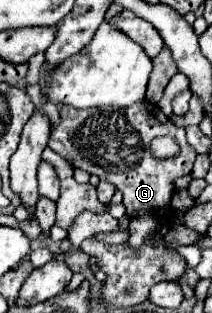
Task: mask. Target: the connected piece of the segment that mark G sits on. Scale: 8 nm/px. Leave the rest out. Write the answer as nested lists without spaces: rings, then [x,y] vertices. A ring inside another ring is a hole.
[[[138,101],[136,105],[130,107],[98,107],[98,109],[76,109],[72,105],[62,105],[60,107],[60,125],[52,127],[48,147],[58,151],[64,159],[68,159],[76,169],[84,169],[90,175],[98,175],[102,181],[108,181],[116,185],[116,189],[124,195],[124,207],[126,215],[132,217],[158,217],[164,221],[174,219],[172,211],[172,195],[174,195],[174,181],[186,173],[192,173],[192,165],[196,161],[196,151],[194,147],[188,145],[186,141],[186,131],[182,127],[176,127],[160,109],[158,105],[152,105],[148,101]],[[156,137],[174,137],[176,143],[180,145],[180,153],[176,157],[168,159],[158,159],[152,155],[152,139]]]

